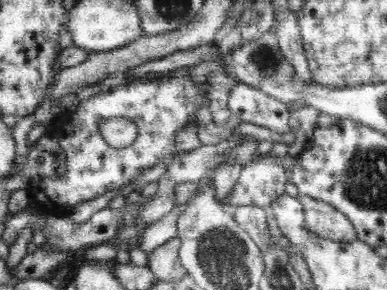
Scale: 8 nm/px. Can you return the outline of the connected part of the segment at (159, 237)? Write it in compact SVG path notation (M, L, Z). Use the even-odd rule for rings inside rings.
M187 202L183 206L174 206L173 210L163 216L158 222L149 227L141 228L139 249L149 256L153 250L162 246L161 244L178 237L178 219L181 214L184 214L189 204L190 202Z

